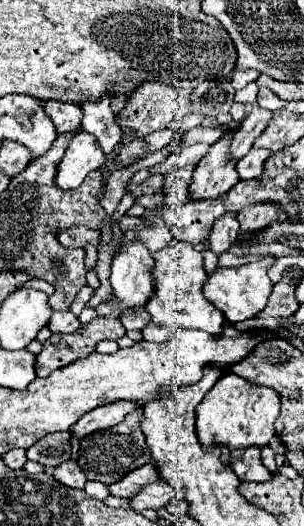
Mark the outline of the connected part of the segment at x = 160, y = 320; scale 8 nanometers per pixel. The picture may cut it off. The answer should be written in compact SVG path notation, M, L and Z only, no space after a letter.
M172 240L164 250L152 252L152 258L154 258L154 270L152 270L154 294L146 304L146 310L152 316L152 320L142 330L144 340L164 342L178 328L192 328L192 330L202 330L214 336L222 336L224 314L212 302L208 302L202 294L202 284L206 280L202 254L194 250L192 244L188 242Z

